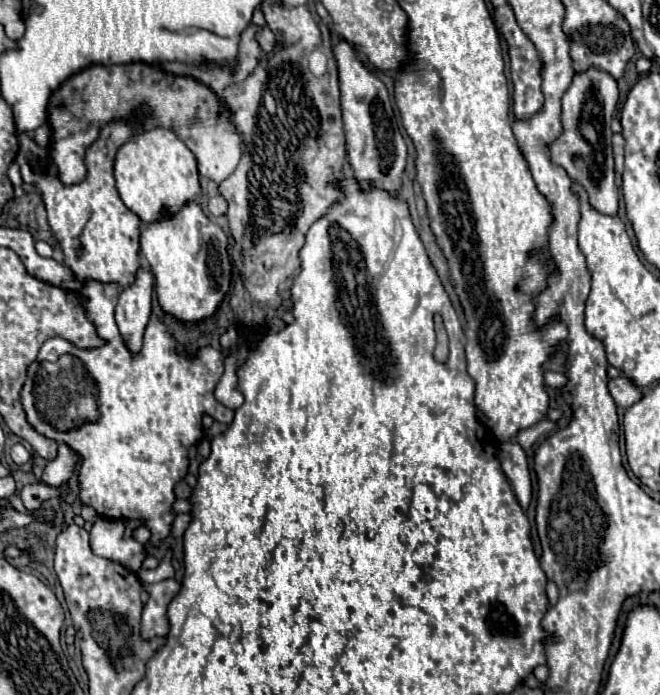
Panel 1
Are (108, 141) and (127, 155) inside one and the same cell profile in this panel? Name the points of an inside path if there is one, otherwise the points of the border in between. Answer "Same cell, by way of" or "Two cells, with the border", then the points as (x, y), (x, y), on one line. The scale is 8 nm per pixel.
Two cells, with the border (134, 132), (129, 137), (129, 140), (117, 151), (114, 176), (117, 191), (123, 203), (135, 215), (139, 216), (143, 225)

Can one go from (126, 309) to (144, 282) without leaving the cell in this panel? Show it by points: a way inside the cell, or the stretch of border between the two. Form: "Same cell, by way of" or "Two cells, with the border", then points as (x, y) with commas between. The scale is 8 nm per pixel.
Same cell, by way of (129, 313), (139, 316)

